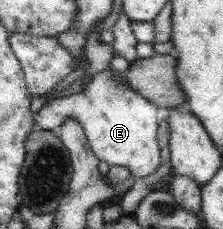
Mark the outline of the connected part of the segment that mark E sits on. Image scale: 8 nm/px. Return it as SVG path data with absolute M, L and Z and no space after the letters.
M112 69L91 79L85 92L75 91L51 99L35 116L38 128L58 131L65 121L75 119L82 124L91 149L101 160L113 165L128 167L135 178L153 175L161 165L161 147L157 141L157 129L163 111L144 95L133 90L129 82Z

